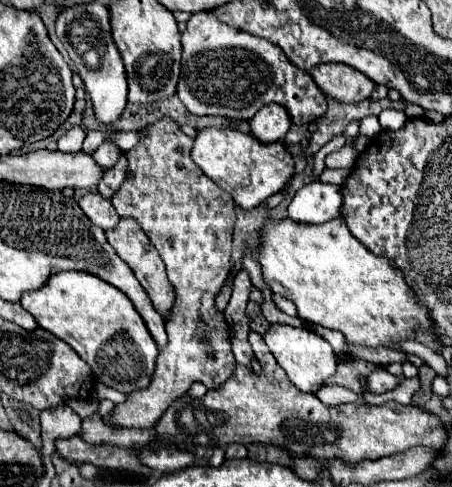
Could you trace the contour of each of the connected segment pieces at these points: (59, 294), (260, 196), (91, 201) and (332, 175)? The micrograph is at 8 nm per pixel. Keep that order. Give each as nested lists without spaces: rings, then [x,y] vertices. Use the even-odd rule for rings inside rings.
[[[64,271],[64,273],[56,273],[48,279],[48,283],[42,289],[36,291],[26,291],[22,293],[20,305],[34,315],[36,323],[56,335],[58,339],[66,341],[94,371],[94,377],[98,381],[102,381],[108,387],[114,387],[122,393],[132,393],[136,389],[144,389],[150,383],[150,377],[154,373],[154,365],[156,365],[156,357],[158,357],[158,349],[154,339],[150,337],[142,317],[138,315],[138,311],[134,309],[132,301],[116,287],[112,287],[110,283],[102,281],[96,275],[88,275],[82,271]]]
[[[206,127],[202,129],[192,147],[192,161],[204,171],[206,177],[210,177],[218,187],[228,191],[234,199],[234,203],[242,209],[252,209],[264,203],[270,195],[278,193],[284,183],[292,177],[294,161],[290,151],[284,147],[284,143],[260,143],[252,135],[246,135],[236,129],[214,129]],[[246,189],[246,195],[234,195],[236,191]]]
[[[86,193],[80,199],[80,207],[86,213],[86,217],[94,225],[102,225],[104,231],[114,229],[118,225],[118,221],[120,221],[114,205],[108,199],[104,199],[100,193]]]
[[[324,169],[324,171],[322,171],[322,181],[342,185],[342,183],[346,181],[348,173],[350,173],[350,169]]]

